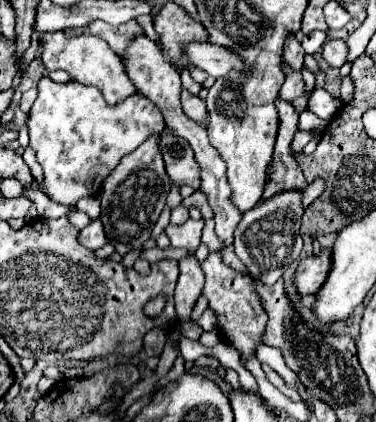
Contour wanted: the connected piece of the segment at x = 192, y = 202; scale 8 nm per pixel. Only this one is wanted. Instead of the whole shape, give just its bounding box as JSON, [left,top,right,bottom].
[183,190,213,220]

